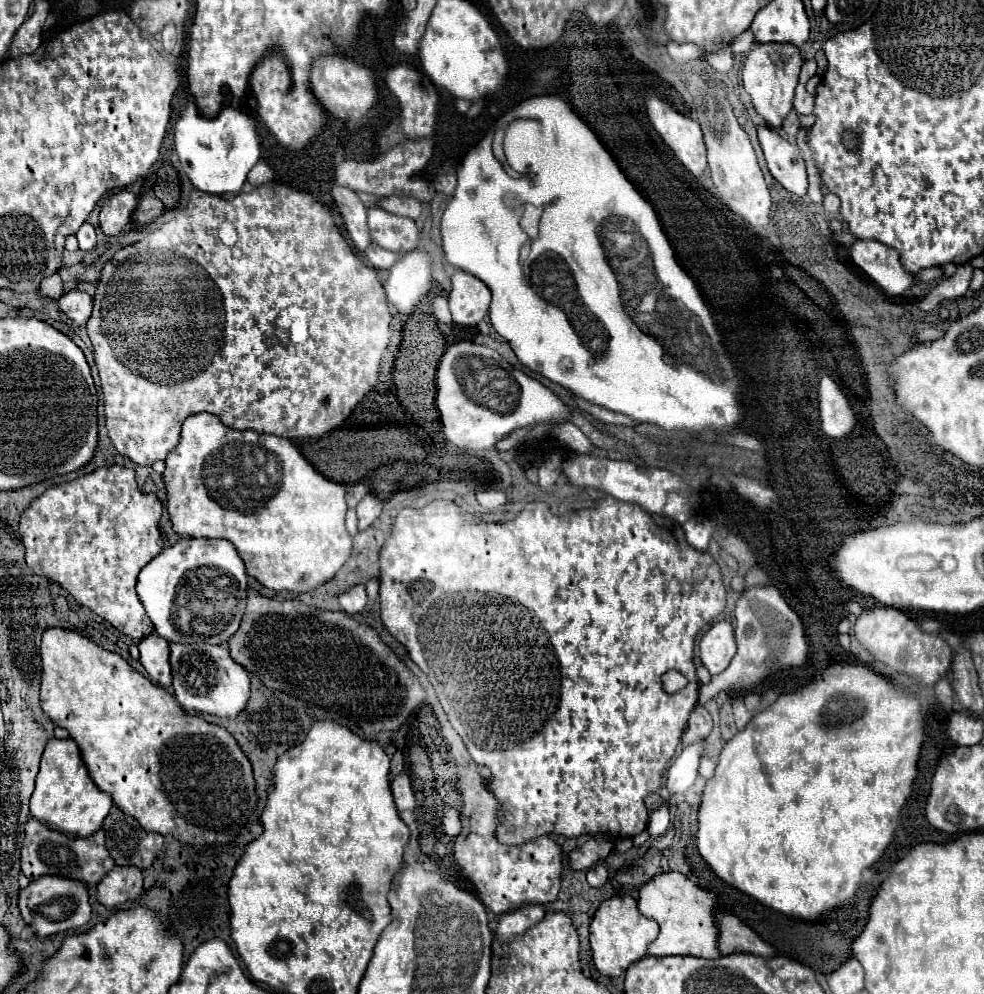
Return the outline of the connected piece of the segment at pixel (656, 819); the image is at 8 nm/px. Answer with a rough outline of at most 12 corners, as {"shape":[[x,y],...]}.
{"shape":[[669,802],[653,810],[647,830],[665,834],[669,826]]}

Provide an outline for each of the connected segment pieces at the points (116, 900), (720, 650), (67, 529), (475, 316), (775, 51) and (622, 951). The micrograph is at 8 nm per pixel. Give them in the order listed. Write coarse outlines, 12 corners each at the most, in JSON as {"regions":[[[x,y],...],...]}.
{"regions":[[[113,868],[97,884],[97,902],[115,908],[143,894],[137,868]],[[715,622],[699,642],[703,666],[715,676],[735,652],[729,622]],[[131,468],[49,488],[21,514],[27,566],[121,634],[163,506]],[[463,270],[453,274],[449,310],[455,324],[479,324],[491,292]],[[759,44],[743,86],[781,130],[793,110],[803,58],[793,44]],[[629,894],[603,900],[589,944],[597,970],[625,974],[659,934]]]}

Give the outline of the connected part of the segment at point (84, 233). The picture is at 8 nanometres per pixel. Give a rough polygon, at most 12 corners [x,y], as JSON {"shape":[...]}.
{"shape":[[85,222],[77,232],[79,248],[83,252],[91,250],[96,244],[95,230]]}

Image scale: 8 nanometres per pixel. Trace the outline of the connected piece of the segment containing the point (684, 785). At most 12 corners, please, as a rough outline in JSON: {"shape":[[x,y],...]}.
{"shape":[[705,742],[685,746],[667,768],[671,796],[695,782]]}

